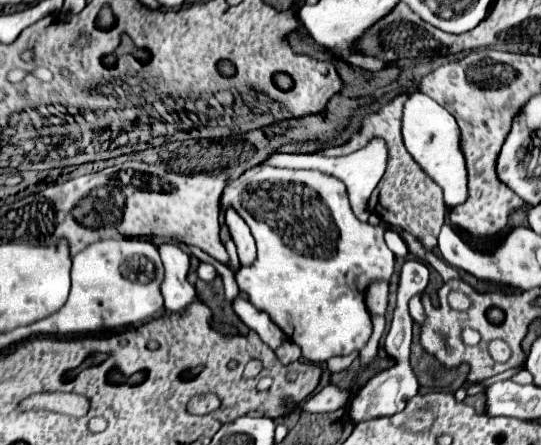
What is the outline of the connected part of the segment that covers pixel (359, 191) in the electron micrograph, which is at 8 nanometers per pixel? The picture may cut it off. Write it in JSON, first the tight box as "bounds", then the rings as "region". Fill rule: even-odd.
{"bounds":[266,139,388,221],"region":[[[374,139],[372,143],[368,143],[368,147],[352,153],[352,155],[346,155],[346,157],[324,157],[324,155],[294,155],[294,153],[276,153],[272,155],[266,163],[268,165],[276,165],[276,167],[296,167],[300,169],[302,163],[304,167],[316,167],[318,171],[322,173],[328,173],[328,175],[334,175],[338,177],[346,189],[348,189],[348,197],[350,197],[350,205],[352,205],[352,211],[356,213],[356,217],[360,221],[368,221],[370,217],[370,211],[368,211],[368,199],[372,195],[372,191],[376,189],[378,181],[382,179],[384,175],[386,164],[388,159],[388,149],[383,139]]]}

